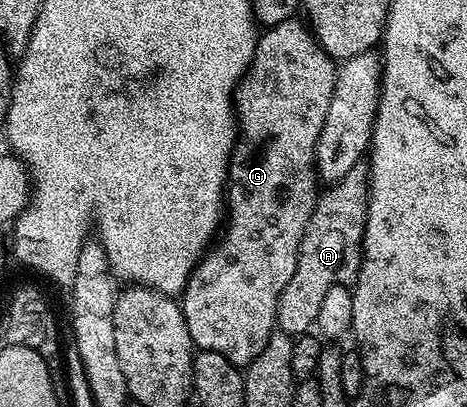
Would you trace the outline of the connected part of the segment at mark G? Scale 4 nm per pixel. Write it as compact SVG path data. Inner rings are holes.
M297 17L284 20L280 24L269 27L265 31L266 35L263 38L261 35L257 39L254 47L254 59L250 62L250 69L246 71L246 77L239 82L236 91L236 117L240 133L234 153L230 158L228 217L225 219L224 229L221 231L216 245L206 252L197 269L191 274L186 289L180 298L182 315L188 324L188 332L195 347L199 351L211 350L212 352L220 352L220 356L224 356L232 365L239 368L245 368L250 365L250 362L256 360L256 356L260 356L260 352L264 352L271 334L275 333L278 320L278 301L284 292L284 288L288 288L288 280L292 280L292 276L296 272L298 267L298 250L302 247L302 241L306 239L306 229L314 211L314 203L320 197L320 189L318 190L320 179L316 165L318 141L320 140L320 132L324 128L324 116L328 116L330 105L332 104L336 62L335 59L327 54L325 46L312 33L311 27L305 21L302 21L303 23L298 21Z

